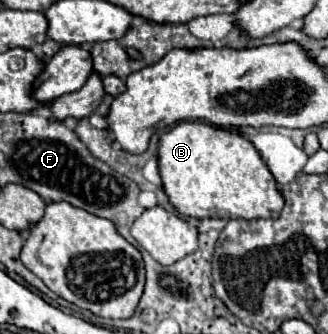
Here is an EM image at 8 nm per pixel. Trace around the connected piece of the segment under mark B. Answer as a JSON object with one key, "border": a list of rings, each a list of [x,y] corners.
{"border":[[[180,122],[160,136],[158,166],[170,204],[192,218],[278,218],[284,196],[266,162],[242,134],[204,122]]]}

